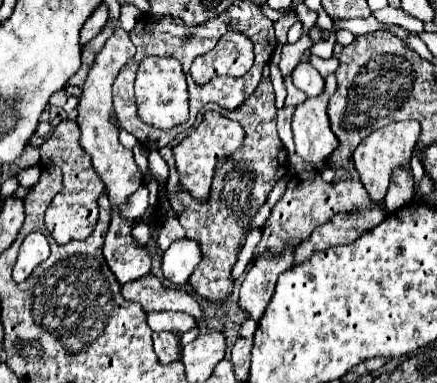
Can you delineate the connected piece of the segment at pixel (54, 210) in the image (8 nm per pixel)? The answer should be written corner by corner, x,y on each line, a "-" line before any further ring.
64,120
40,146
42,164
58,166
64,174
64,188
54,196
54,200
50,202
46,210
46,228
50,228
50,234
54,236
58,244
66,244
70,240
84,240
94,232
99,215
96,200
104,192
104,182
94,172
90,156
82,150
78,136
80,136
80,130
76,120

